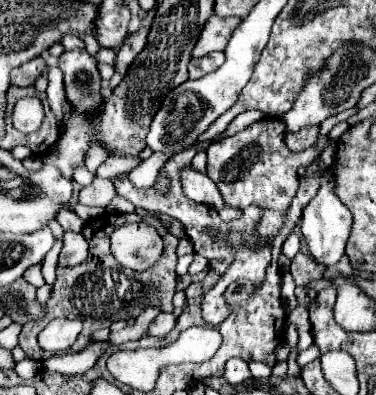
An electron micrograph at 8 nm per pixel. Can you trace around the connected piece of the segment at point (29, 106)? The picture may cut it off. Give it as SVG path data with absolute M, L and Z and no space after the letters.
M18 100L12 112L12 126L22 134L32 134L40 128L44 118L40 100Z

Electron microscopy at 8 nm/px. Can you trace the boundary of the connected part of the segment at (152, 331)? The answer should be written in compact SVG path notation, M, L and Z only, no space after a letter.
M162 312L150 322L148 334L150 336L166 336L174 328L174 324L176 324L176 316L172 312Z

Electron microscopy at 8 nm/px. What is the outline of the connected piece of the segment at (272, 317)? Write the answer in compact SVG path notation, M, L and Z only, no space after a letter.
M282 228L274 238L272 238L272 262L270 262L270 272L264 280L264 286L254 292L254 296L248 298L246 304L240 304L238 310L230 312L230 316L218 324L218 332L222 338L226 338L226 362L234 356L242 360L258 360L268 366L276 364L274 348L278 342L284 342L284 326L286 326L286 308L280 296L280 286L282 286L282 272L278 268L278 256L282 252L282 242L288 236L288 230Z

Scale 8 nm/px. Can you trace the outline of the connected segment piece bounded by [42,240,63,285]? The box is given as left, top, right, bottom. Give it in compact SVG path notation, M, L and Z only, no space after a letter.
M55 240L53 247L46 254L44 260L42 261L42 275L45 283L53 285L56 278L56 267L59 253L62 249L63 241Z

